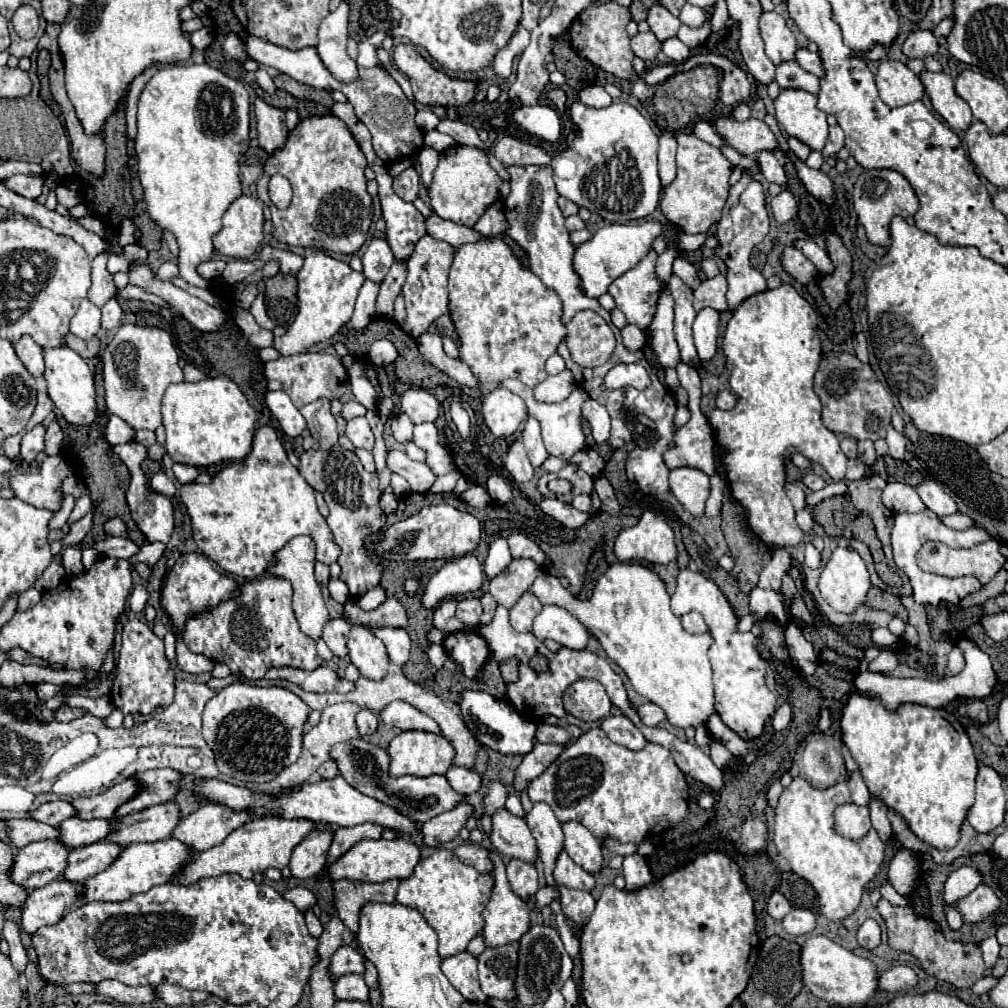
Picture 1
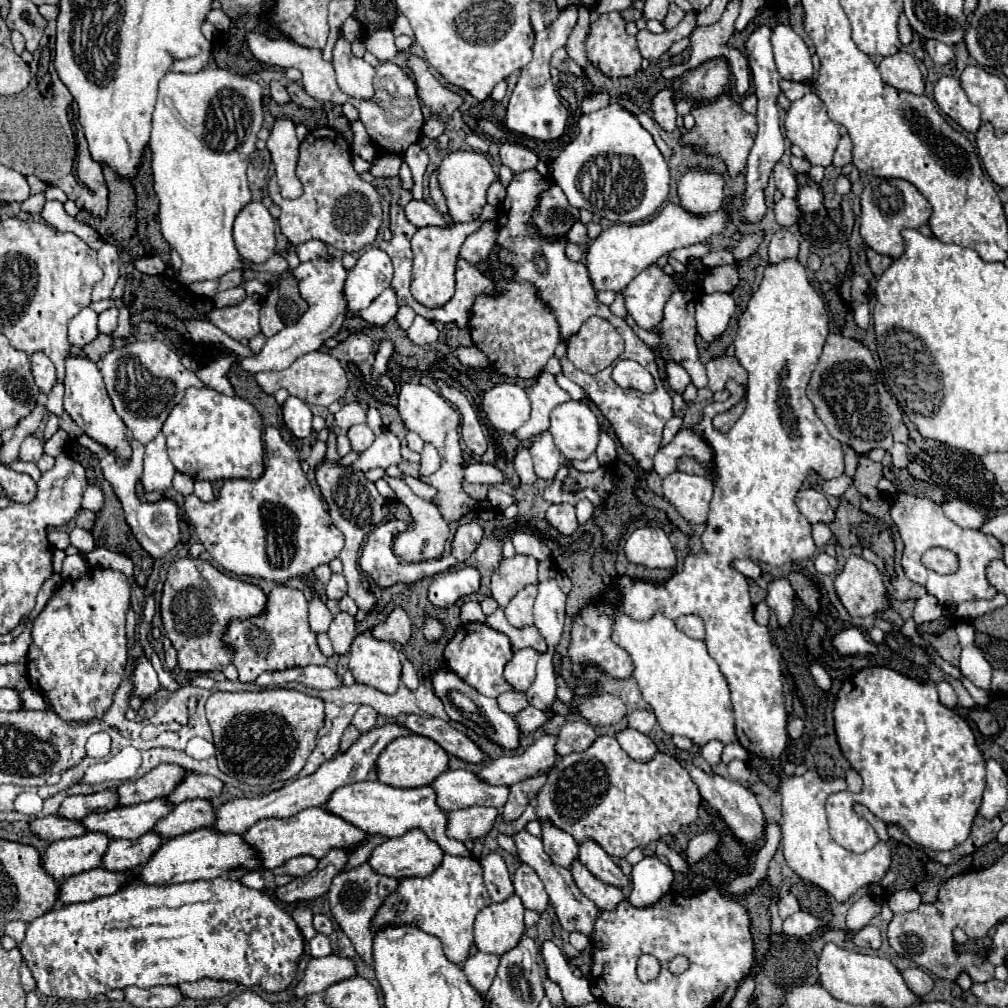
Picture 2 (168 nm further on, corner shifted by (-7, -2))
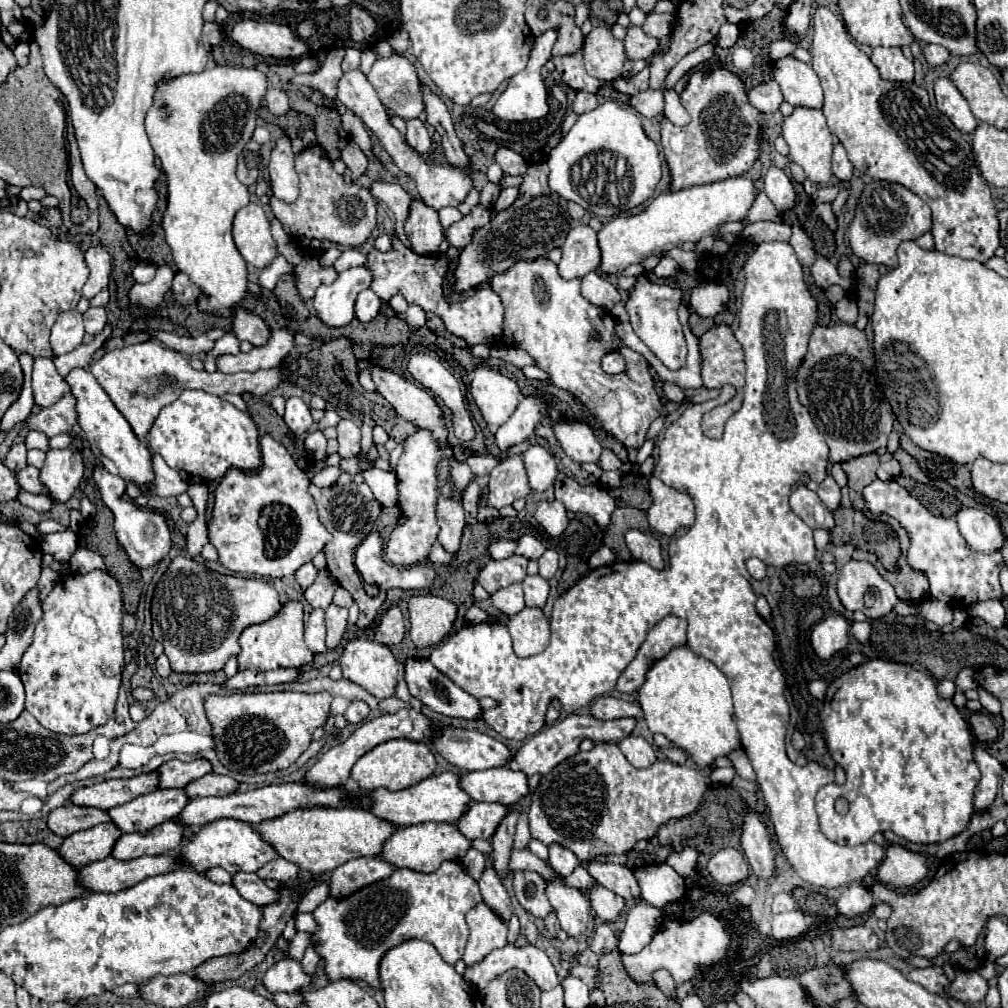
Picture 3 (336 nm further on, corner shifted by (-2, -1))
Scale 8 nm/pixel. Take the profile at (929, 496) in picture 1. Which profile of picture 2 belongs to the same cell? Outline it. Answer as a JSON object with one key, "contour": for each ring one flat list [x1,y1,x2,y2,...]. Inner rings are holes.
{"contour":[[948,499,942,505,944,513,948,519,952,519,956,525,964,527,964,529,976,529,980,531,984,527,984,523,988,521,988,515,976,511,974,507,970,507,968,503,960,501,960,499]]}

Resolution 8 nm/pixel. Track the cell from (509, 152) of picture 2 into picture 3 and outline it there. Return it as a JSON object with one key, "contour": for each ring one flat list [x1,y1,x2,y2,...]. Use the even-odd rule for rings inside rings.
{"contour":[[499,148,495,152,495,162,503,168,505,174,511,174,511,176,523,176,527,170,523,156,513,152,511,148]]}

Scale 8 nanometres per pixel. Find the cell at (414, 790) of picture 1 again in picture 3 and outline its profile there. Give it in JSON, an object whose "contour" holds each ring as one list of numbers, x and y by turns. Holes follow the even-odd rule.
{"contour":[[489,768,481,772,459,774,461,788,477,802,499,802,509,806,527,794,527,776,509,768]]}

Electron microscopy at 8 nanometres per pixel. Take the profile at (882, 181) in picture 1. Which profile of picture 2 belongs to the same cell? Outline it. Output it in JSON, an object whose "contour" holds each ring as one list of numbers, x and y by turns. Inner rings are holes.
{"contour":[[872,179,862,191,862,215,860,215,860,237,862,241,880,255,892,259,904,253,902,229,918,229,928,223,932,205,924,195,904,179]]}

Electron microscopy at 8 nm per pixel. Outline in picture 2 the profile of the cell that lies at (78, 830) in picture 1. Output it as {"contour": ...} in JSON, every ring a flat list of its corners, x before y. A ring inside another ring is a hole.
{"contour":[[154,799,128,807,116,807,104,813,92,813,82,823,88,831,106,833,112,839,136,839,152,831,156,821,172,813,174,805,166,799]]}

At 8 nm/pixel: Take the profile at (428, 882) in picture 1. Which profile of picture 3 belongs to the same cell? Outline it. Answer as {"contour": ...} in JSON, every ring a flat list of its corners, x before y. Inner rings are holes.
{"contour":[[445,860,439,870,421,874,409,868,397,868,389,878,369,884,359,892,335,900,327,898,313,910,319,930,311,936,319,956,325,960,329,980,361,978,373,988,381,988,379,960,383,954,407,938,421,938,431,942,441,958,449,964,461,960,469,928,465,914,481,902,477,880,453,860]]}

